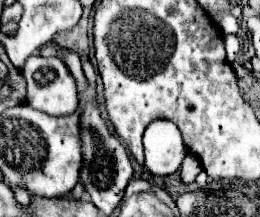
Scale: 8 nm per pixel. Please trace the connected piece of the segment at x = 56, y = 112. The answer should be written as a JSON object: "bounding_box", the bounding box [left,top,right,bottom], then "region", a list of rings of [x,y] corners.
{"bounding_box":[22,56,78,116],"region":[[[30,56],[22,68],[28,82],[28,104],[52,116],[68,116],[78,106],[76,82],[58,58]]]}

